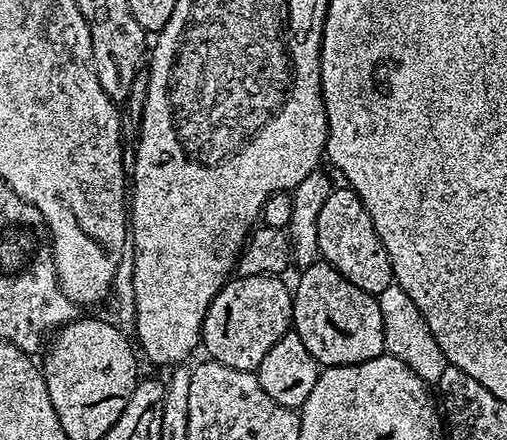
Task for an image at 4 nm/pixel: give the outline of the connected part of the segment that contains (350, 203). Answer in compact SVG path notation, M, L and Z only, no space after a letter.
M348 185L338 186L327 197L317 222L317 249L320 258L330 263L351 285L359 285L368 295L379 296L394 283L387 249L375 233L375 225L359 197Z

